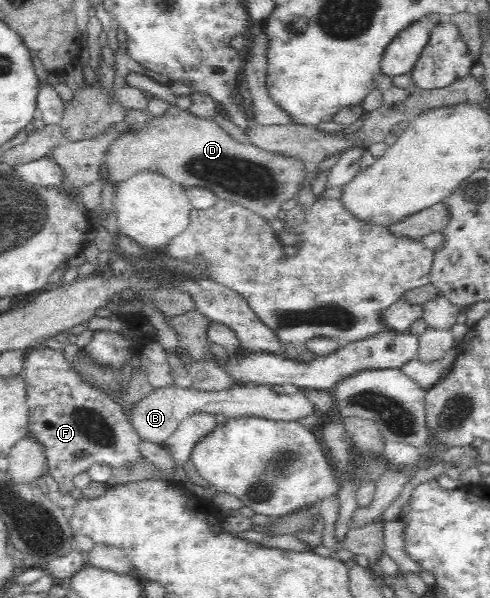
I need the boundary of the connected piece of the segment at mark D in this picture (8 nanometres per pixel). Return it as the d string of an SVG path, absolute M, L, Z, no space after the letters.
M176 105L168 109L163 115L150 116L151 124L145 130L141 130L141 134L129 132L111 144L103 165L103 172L107 180L116 184L127 181L142 171L162 173L186 188L201 186L212 190L217 199L233 201L247 207L247 210L251 210L268 221L275 218L283 204L296 198L305 186L308 172L312 169L309 164L305 164L305 161L234 140L215 122L191 115L188 110L181 110Z

